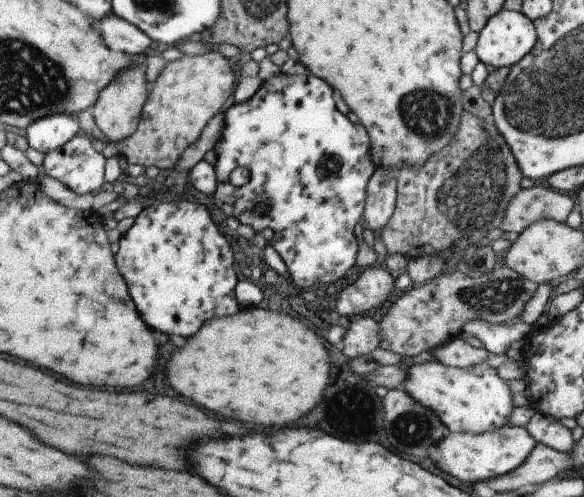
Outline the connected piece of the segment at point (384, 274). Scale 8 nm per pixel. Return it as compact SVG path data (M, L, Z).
M372 264L360 272L353 281L346 281L337 288L338 298L334 309L342 316L354 318L364 315L372 308L388 303L395 290L393 287L394 275L382 264Z

